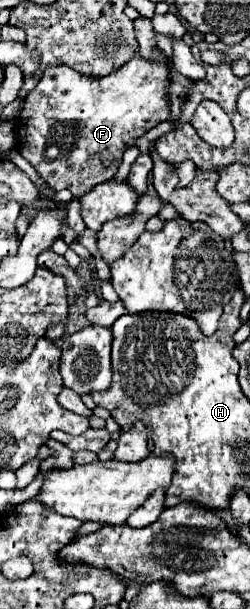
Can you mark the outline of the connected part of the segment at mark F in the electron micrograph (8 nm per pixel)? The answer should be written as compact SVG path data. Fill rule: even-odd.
M159 47L155 49L153 59L143 59L139 53L135 53L131 61L105 77L79 75L67 65L47 67L37 87L25 97L23 111L17 119L19 153L55 191L69 189L75 197L81 197L91 191L91 187L113 179L121 165L123 153L133 147L143 133L169 119L169 87L171 57L167 57Z

